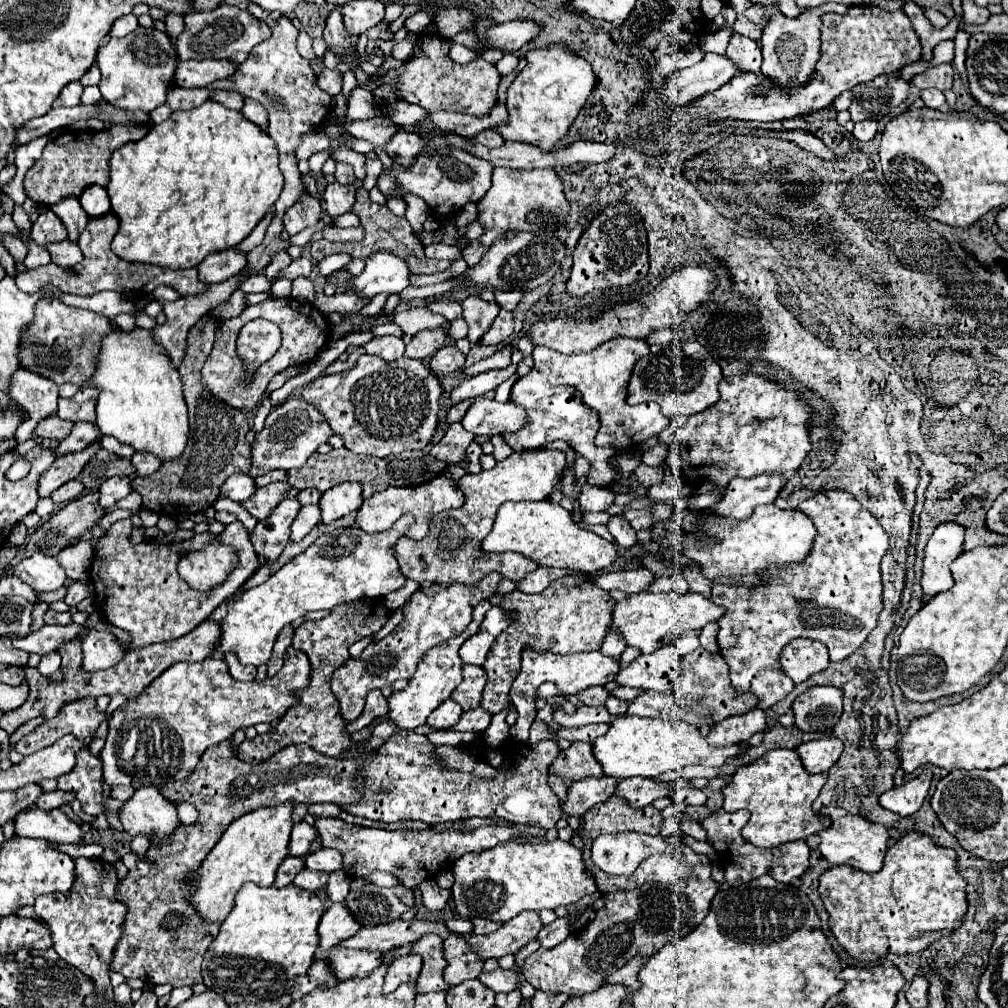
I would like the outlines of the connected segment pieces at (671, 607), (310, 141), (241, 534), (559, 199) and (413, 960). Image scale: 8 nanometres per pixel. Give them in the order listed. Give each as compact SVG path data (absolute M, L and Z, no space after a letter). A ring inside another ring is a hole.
M673 591L651 593L651 595L637 593L615 605L613 627L617 627L623 633L627 645L639 647L641 653L653 653L687 631L703 629L707 623L717 621L723 613L725 613L725 607L719 607L711 599L691 591L685 595L677 595Z
M323 131L309 133L309 137L305 137L303 145L297 149L297 157L299 159L309 159L313 153L317 153L321 149L327 149L327 147L329 147L329 139Z
M121 519L109 527L109 531L97 539L95 559L91 565L91 583L97 593L97 607L105 615L105 619L113 627L121 627L131 633L131 647L145 647L157 641L169 641L187 635L201 621L205 621L223 601L235 595L241 585L255 573L259 561L253 553L253 545L249 541L249 531L241 521L233 521L223 533L199 533L191 541L175 541L169 545L143 541L139 545L131 543L131 519ZM211 543L229 545L235 549L239 561L227 575L225 583L213 587L207 593L191 589L179 575L177 565L181 561L183 549L207 547Z
M495 167L491 189L477 201L479 217L477 221L483 225L483 235L473 239L463 249L463 259L467 265L475 265L481 257L489 251L489 247L505 237L509 231L529 231L529 233L543 233L543 231L557 231L567 223L569 217L569 199L565 197L565 187L559 173L553 167L545 169L507 169Z
M409 953L409 955L401 955L397 957L385 975L385 983L383 989L385 993L391 993L393 989L397 989L397 985L407 983L407 981L415 981L419 977L421 971L421 955L417 953Z

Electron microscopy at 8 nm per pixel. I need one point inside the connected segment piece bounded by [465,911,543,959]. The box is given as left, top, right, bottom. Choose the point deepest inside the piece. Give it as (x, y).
(510, 937)

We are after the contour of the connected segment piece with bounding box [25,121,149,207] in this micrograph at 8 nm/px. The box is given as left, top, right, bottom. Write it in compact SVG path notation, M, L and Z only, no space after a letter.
M111 123L107 129L97 133L75 133L67 131L53 141L49 141L43 149L43 157L27 171L25 175L25 191L39 205L55 205L67 197L81 197L81 193L91 185L109 185L109 157L115 149L125 145L127 141L137 141L145 137L149 131L143 123Z

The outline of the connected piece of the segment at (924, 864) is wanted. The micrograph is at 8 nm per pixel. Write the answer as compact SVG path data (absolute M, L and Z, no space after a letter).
M909 831L903 839L895 841L885 855L883 869L877 873L857 871L849 865L835 865L827 869L819 879L819 895L829 913L829 929L841 947L861 963L877 961L889 953L919 953L931 943L951 935L957 927L961 927L961 919L969 905L965 889L967 883L961 877L957 853L949 847L937 845L929 835L921 831Z

